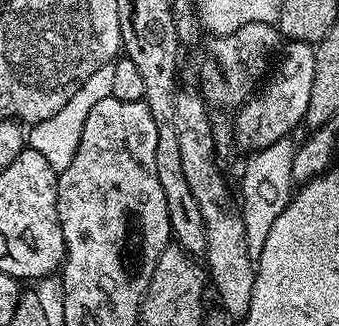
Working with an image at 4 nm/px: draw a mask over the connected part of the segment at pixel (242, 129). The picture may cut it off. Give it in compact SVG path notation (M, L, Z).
M295 40L285 46L286 49L281 49L282 61L273 65L268 79L243 103L247 104L238 112L233 143L237 147L239 144L247 148L247 153L259 152L262 148L272 146L272 142L287 139L290 131L306 119L308 98L312 95L312 78L316 74L314 49L309 44Z

